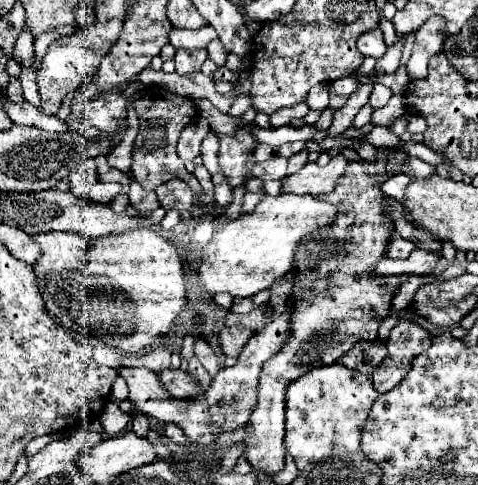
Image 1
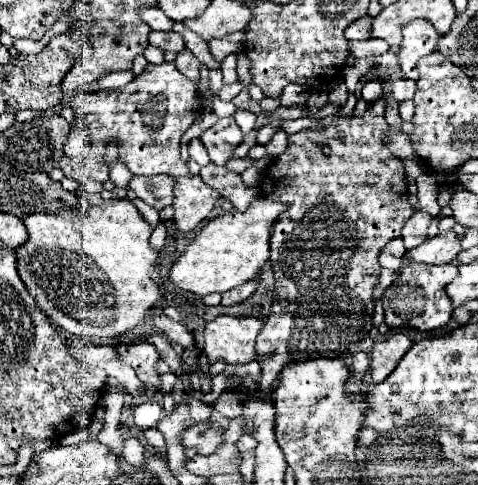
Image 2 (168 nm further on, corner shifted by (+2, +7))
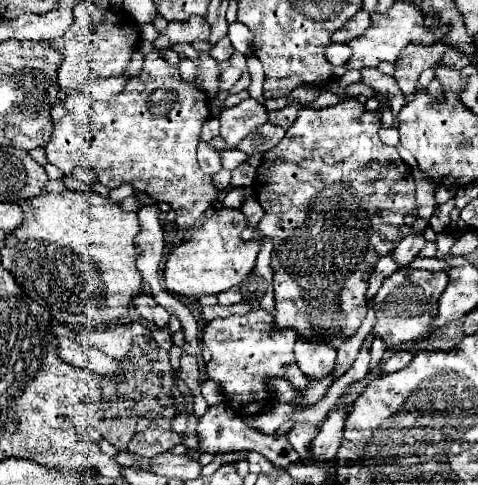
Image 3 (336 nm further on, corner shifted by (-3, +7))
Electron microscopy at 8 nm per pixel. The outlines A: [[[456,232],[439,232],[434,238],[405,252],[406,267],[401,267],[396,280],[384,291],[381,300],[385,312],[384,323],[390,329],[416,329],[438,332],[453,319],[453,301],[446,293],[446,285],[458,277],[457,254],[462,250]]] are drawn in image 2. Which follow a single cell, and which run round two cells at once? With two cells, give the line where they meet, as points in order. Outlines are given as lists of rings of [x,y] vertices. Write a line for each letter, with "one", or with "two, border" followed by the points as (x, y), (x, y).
A: two, border (455, 262), (441, 264), (418, 262), (407, 265)

